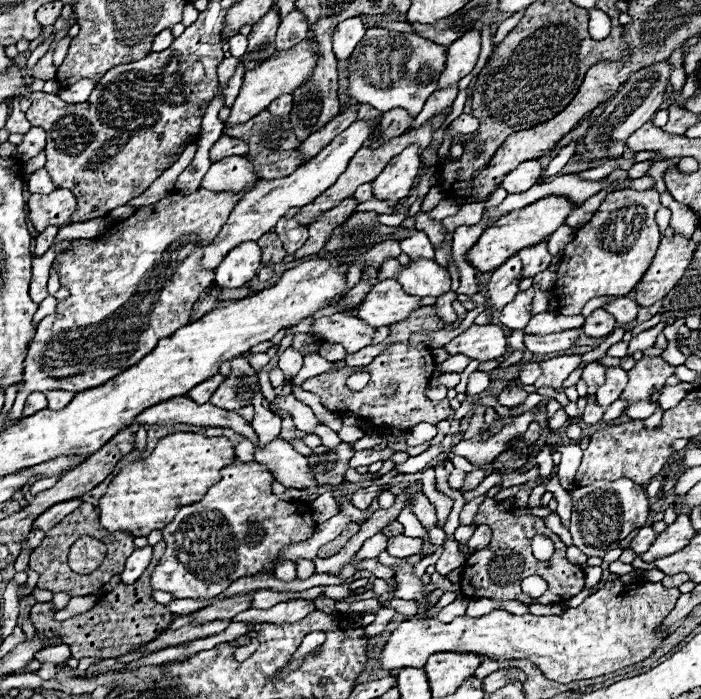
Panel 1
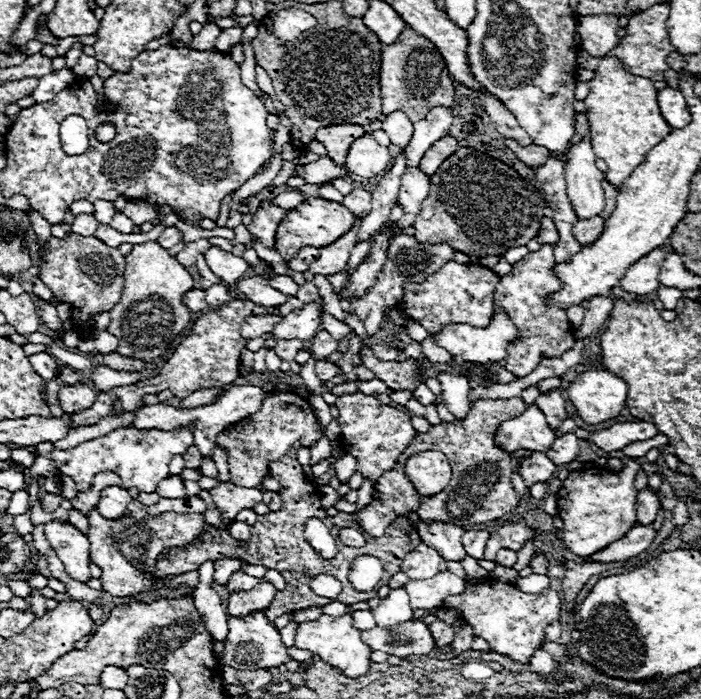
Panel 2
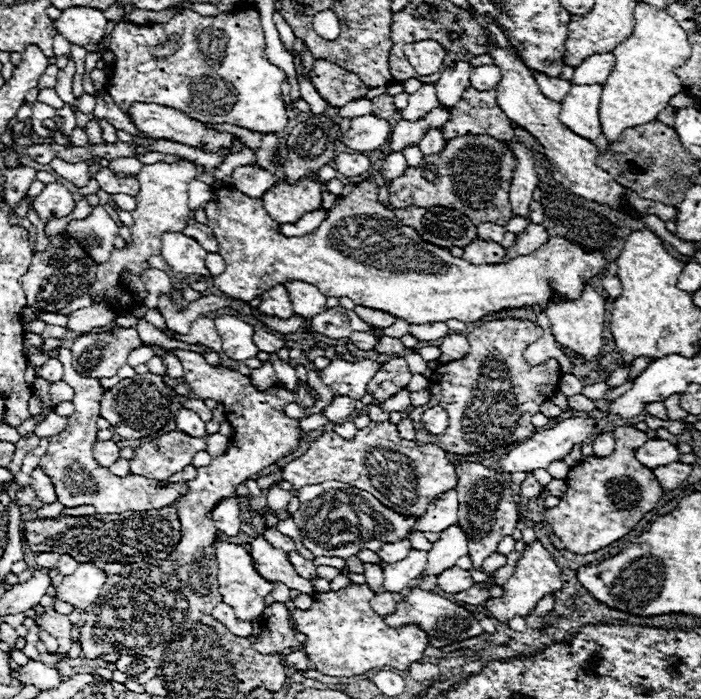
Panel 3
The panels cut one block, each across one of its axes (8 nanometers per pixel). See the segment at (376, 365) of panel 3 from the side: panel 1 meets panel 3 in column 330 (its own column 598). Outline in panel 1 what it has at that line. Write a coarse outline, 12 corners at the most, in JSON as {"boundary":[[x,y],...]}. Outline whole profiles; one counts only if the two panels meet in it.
{"boundary":[[600,362],[584,366],[582,380],[588,384],[588,394],[606,380],[606,366]]}

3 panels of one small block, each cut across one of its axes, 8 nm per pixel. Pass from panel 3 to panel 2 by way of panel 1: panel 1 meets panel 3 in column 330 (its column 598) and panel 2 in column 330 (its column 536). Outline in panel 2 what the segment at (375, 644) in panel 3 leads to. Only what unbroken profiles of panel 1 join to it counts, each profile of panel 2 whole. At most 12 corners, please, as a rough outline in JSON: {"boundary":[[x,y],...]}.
{"boundary":[[352,616],[302,622],[296,646],[344,676],[368,674],[370,646]]}

